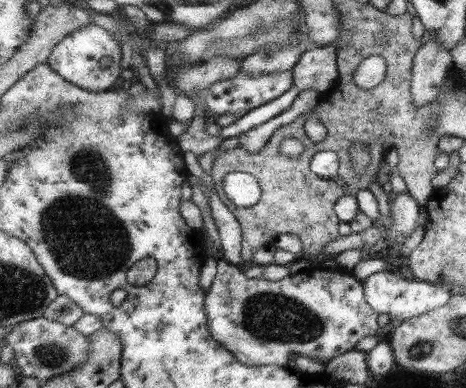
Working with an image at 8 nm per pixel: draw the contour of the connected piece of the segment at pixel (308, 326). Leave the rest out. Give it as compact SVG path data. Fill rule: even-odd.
M189 175L189 183L193 187L193 199L191 201L195 201L201 209L203 209L203 217L205 217L205 227L203 227L209 238L213 240L214 247L217 250L217 261L219 261L219 276L215 281L214 287L211 291L207 294L207 313L209 313L209 317L211 319L211 330L214 333L214 337L218 338L220 342L223 342L231 352L235 354L242 362L245 362L247 365L250 366L257 366L257 365L273 365L279 364L279 366L287 366L290 361L293 359L295 353L311 357L313 359L317 359L324 363L329 363L331 360L335 359L335 357L339 355L343 355L351 350L355 350L357 345L359 345L359 341L361 339L365 339L367 335L374 335L376 336L379 333L379 329L381 329L381 325L379 325L379 312L373 308L373 305L369 305L369 301L367 301L367 297L365 297L365 283L364 281L359 281L357 277L355 277L351 272L344 271L342 269L335 269L335 270L308 270L301 272L300 274L292 275L291 277L287 277L283 279L283 281L275 282L270 281L269 279L249 279L247 275L245 275L244 267L233 265L223 256L223 250L221 245L221 238L220 232L218 231L218 226L216 224L215 219L213 218L213 212L211 209L211 205L208 202L208 196L202 191L199 183L197 180L191 180L191 175Z

